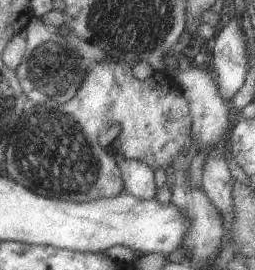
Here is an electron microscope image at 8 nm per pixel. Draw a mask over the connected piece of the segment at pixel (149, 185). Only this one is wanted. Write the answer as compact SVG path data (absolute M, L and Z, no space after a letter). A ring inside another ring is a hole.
M128 158L119 161L119 169L124 179L124 191L142 200L151 200L155 197L157 188L151 167L144 162Z

